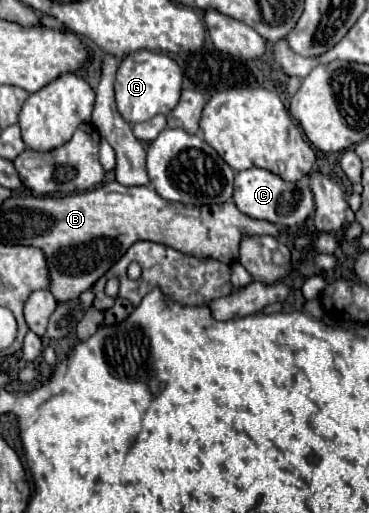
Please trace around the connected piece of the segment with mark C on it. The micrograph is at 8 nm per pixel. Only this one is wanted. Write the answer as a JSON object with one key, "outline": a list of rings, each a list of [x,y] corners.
{"outline":[[[252,167],[252,169],[236,173],[234,203],[238,205],[238,209],[242,213],[246,213],[254,219],[270,221],[276,227],[302,225],[314,211],[314,195],[312,195],[312,189],[310,189],[306,177],[296,183],[290,183],[290,181],[284,181],[280,175],[276,175],[268,169],[260,169],[260,167]]]}

